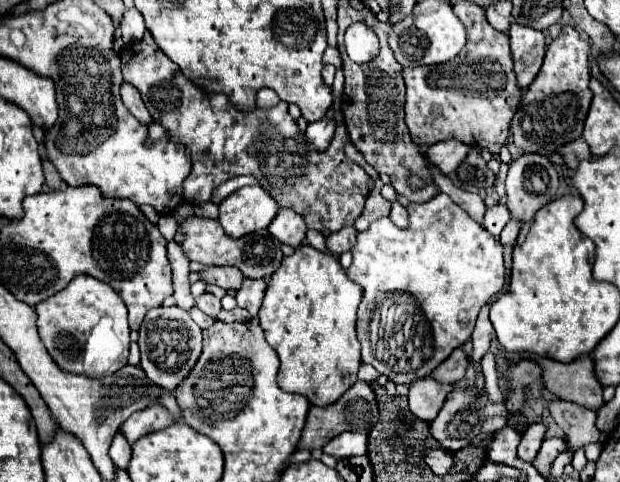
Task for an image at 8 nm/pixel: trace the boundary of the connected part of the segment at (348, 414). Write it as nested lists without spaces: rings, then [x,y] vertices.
[[[358,380],[350,390],[346,390],[334,404],[330,406],[312,406],[310,412],[308,412],[308,420],[306,420],[306,426],[304,426],[304,432],[302,432],[302,438],[298,442],[298,448],[322,448],[326,442],[330,442],[334,436],[342,434],[342,432],[362,432],[362,434],[368,434],[374,424],[378,422],[378,402],[376,402],[376,396],[374,396],[374,390],[368,382],[362,382]]]

